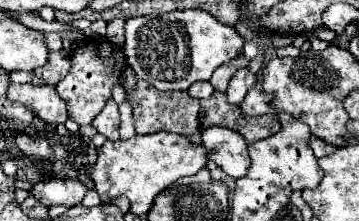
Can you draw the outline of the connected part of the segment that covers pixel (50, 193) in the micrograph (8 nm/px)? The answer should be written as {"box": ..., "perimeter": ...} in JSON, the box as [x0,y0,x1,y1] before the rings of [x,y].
{"box":[31,179,87,205],"perimeter":[[[51,179],[37,183],[31,189],[31,195],[35,195],[43,205],[79,205],[87,193],[87,187],[79,179]]]}

